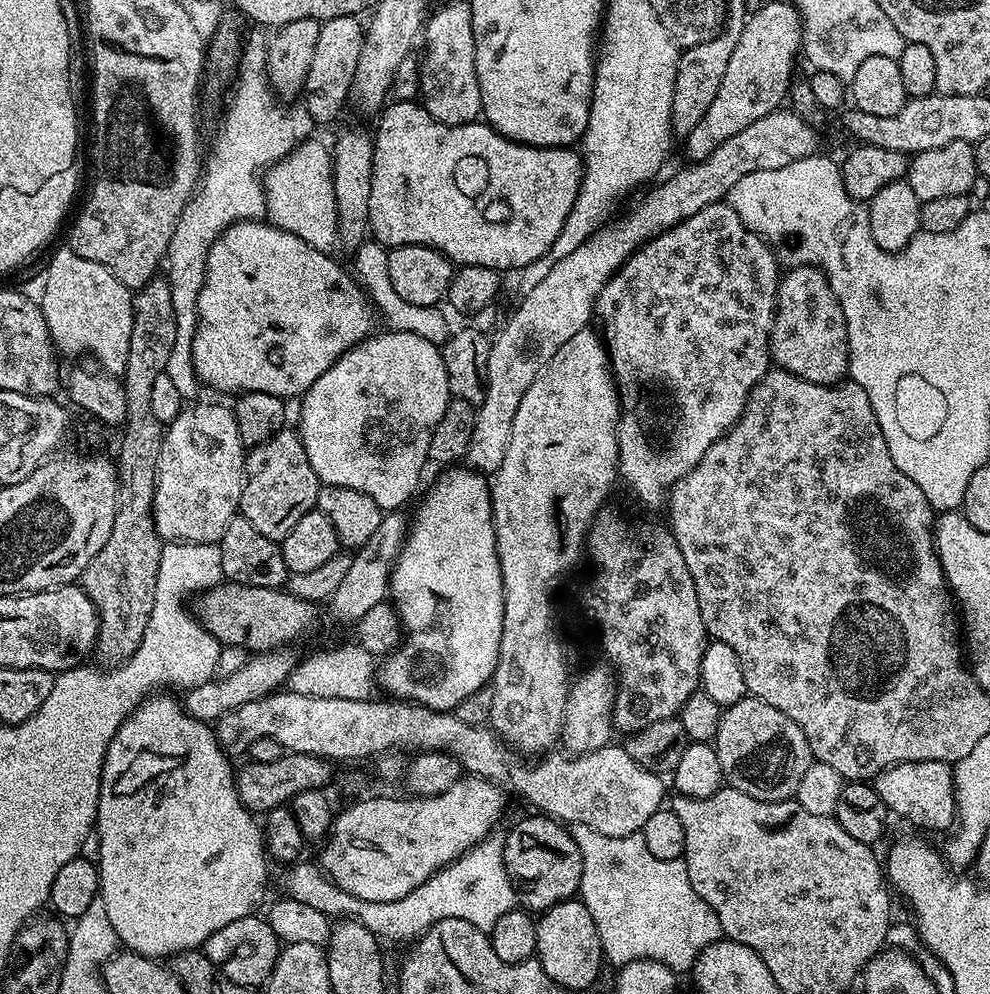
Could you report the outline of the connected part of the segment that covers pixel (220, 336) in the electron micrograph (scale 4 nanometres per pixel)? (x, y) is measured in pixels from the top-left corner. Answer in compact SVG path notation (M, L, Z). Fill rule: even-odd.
M239 220L238 223L230 225L225 232L216 239L212 244L212 248L208 251L208 261L206 262L206 274L204 275L204 285L198 294L198 306L196 307L196 333L194 334L194 342L192 343L192 353L194 354L194 370L196 376L200 380L201 385L212 388L217 388L220 392L232 392L231 394L243 394L246 392L265 392L266 394L274 394L281 398L289 398L288 396L296 396L295 398L303 397L306 390L310 390L310 386L314 386L314 382L318 382L318 378L322 378L322 374L326 374L326 370L330 370L330 366L334 366L334 362L338 362L338 358L342 354L346 354L356 344L361 344L363 340L367 340L369 336L373 335L372 328L378 324L378 316L374 311L374 305L368 298L368 293L364 291L363 287L358 283L357 277L351 271L347 272L342 265L336 260L331 260L333 257L327 252L319 252L314 250L314 246L310 246L306 242L302 242L302 238L298 238L294 234L290 234L281 228L275 228L273 224L261 222L260 220Z

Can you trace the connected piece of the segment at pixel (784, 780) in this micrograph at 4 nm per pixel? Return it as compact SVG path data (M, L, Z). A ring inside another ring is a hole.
M744 696L721 711L714 747L727 787L737 788L742 794L750 794L750 798L766 802L793 799L798 782L802 782L802 774L806 774L808 767L814 763L810 742L806 742L806 734L802 734L798 722L786 718L782 710L774 710L774 706L762 702L757 696Z

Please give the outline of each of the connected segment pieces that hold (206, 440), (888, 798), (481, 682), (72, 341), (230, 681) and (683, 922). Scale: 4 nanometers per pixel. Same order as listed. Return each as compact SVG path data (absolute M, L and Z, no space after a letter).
M196 404L185 407L163 429L156 467L156 489L152 499L152 517L161 541L185 544L214 544L220 541L226 526L238 515L244 485L246 449L238 434L236 413L224 404Z
M902 762L877 774L874 787L893 817L901 816L928 832L947 833L957 823L952 770L953 765L946 762Z
M452 466L436 480L436 485L424 496L424 501L416 508L416 521L405 535L404 547L401 548L395 564L390 573L390 596L394 601L394 607L403 631L406 635L402 643L395 650L388 652L383 657L378 668L378 684L389 692L389 697L400 702L415 702L424 708L432 708L436 712L450 712L456 709L462 698L474 694L474 690L485 687L491 681L496 663L498 662L498 650L502 642L502 614L504 613L504 587L502 586L502 570L496 553L496 531L492 521L492 493L490 484L481 473L468 466Z
M64 246L48 264L40 297L52 343L63 355L88 353L98 360L105 373L123 375L133 330L133 295L108 267L82 258Z
M275 648L272 652L257 653L249 657L247 664L237 673L213 678L198 687L189 689L182 702L185 711L204 723L214 722L246 702L260 700L264 696L283 689L295 664L296 656L288 648Z
M581 824L571 825L570 831L574 842L578 842L578 850L582 850L582 882L578 896L590 910L594 926L598 926L603 959L615 966L626 965L631 960L657 960L677 974L691 973L700 951L721 939L722 933L718 914L714 914L714 910L710 910L710 906L702 902L690 886L690 874L683 859L654 858L654 854L646 850L646 842L640 832L610 838Z

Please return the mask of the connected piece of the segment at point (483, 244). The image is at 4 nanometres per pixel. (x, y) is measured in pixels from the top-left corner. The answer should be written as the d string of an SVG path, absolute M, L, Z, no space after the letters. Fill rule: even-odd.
M397 99L395 103L389 103L379 113L378 119L380 121L376 124L376 132L374 131L372 142L374 170L372 171L372 189L370 190L370 214L368 215L371 235L389 249L398 246L410 246L411 244L421 244L427 248L433 248L444 253L456 266L473 264L474 266L490 266L497 270L505 270L504 268L519 270L528 264L533 264L538 258L546 256L554 246L558 234L562 234L562 226L568 215L572 213L572 207L578 198L578 190L584 177L584 161L581 153L572 146L567 148L535 148L529 144L519 144L513 140L508 140L502 134L498 134L486 122L443 124L426 111L423 103L417 102L415 99Z

